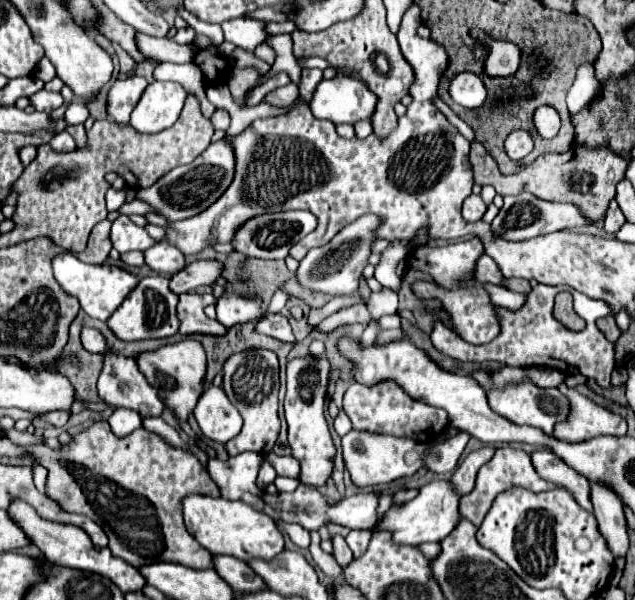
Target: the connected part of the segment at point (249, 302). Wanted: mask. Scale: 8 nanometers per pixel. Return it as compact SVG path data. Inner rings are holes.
M221 296L217 300L217 320L227 326L241 326L249 322L259 322L265 318L265 310L261 308L263 298L261 296Z

